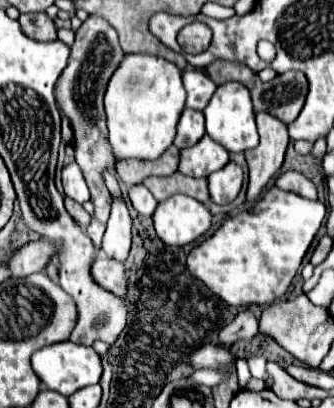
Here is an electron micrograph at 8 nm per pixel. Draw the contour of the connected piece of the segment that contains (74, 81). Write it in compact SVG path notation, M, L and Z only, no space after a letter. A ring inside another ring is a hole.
M88 16L86 22L76 30L76 40L72 44L72 52L68 58L68 66L60 74L54 96L56 96L56 106L60 108L62 116L68 118L72 132L74 132L74 156L78 166L84 172L84 178L88 182L90 194L92 194L92 204L96 208L94 218L100 222L106 222L110 216L110 206L112 198L110 192L104 184L104 172L114 170L114 158L112 158L112 146L108 142L108 128L106 128L106 112L104 112L104 92L108 78L114 74L114 70L120 66L124 58L124 52L118 44L116 30L104 22L104 18Z

